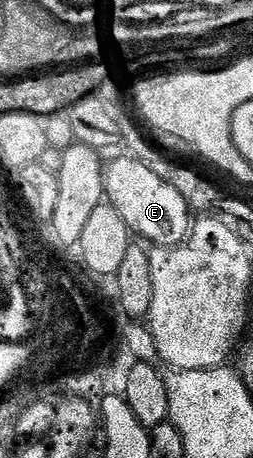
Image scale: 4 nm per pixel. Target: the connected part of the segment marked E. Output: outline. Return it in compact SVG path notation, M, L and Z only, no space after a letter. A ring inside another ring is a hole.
M132 155L117 157L105 165L105 197L108 204L123 215L123 223L127 223L130 234L137 233L142 242L153 247L172 247L185 240L191 228L191 210L189 204L155 171L143 167Z

